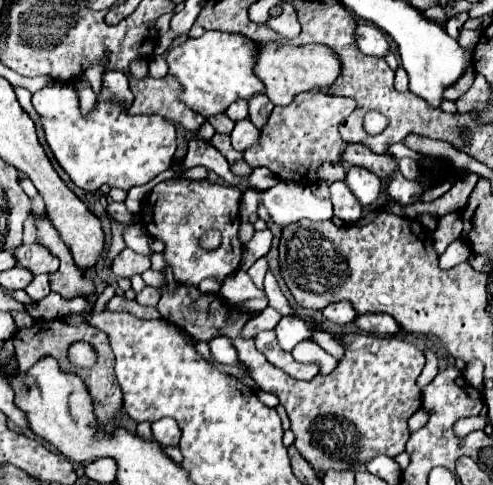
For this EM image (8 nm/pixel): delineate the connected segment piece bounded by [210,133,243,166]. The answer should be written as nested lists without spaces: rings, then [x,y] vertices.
[[[216,133],[211,138],[210,143],[228,160],[230,166],[236,161],[243,159],[243,153],[234,150],[231,146],[230,135]]]

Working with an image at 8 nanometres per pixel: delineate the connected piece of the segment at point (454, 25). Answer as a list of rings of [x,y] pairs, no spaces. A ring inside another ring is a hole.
[[[456,14],[456,16],[452,16],[452,18],[448,20],[448,24],[446,24],[446,32],[448,32],[454,40],[460,38],[460,30],[462,30],[466,18],[468,18],[468,14]]]

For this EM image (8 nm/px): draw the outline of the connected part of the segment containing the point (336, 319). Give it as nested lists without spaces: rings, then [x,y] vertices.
[[[336,302],[336,304],[330,304],[330,306],[326,306],[324,310],[322,310],[322,314],[324,314],[324,318],[328,318],[330,322],[334,322],[334,324],[348,324],[348,322],[352,322],[354,318],[356,318],[356,310],[352,308],[352,304],[350,302]]]

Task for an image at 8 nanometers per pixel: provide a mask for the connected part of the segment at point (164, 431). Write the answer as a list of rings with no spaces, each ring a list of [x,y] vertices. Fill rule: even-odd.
[[[162,418],[152,424],[152,436],[162,448],[164,446],[178,446],[180,428],[172,418]]]

